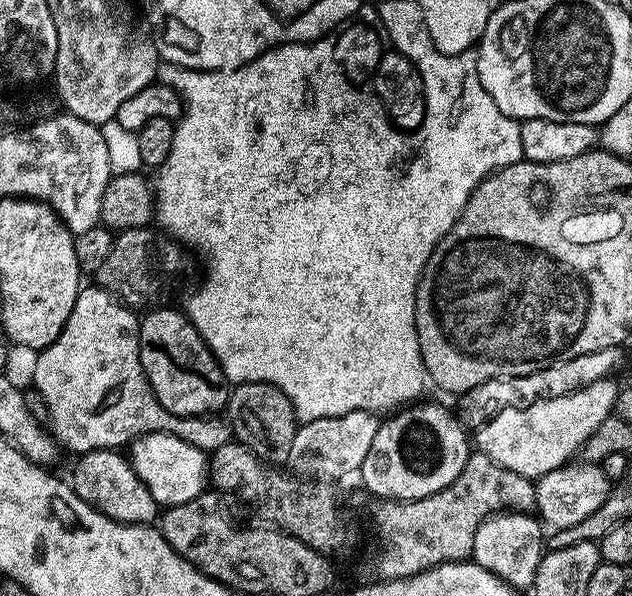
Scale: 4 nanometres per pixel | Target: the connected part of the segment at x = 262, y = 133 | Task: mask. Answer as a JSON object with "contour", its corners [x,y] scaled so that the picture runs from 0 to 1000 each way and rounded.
{"contour":[[[503,65],[487,72],[462,69],[457,76],[437,76],[434,82],[424,82],[421,89],[413,89],[397,106],[391,106],[377,116],[359,116],[354,119],[339,119],[335,116],[297,116],[288,109],[278,109],[264,101],[256,101],[248,112],[248,136],[256,143],[264,143],[277,151],[278,161],[293,168],[293,191],[277,210],[277,233],[271,237],[271,260],[255,277],[245,290],[245,371],[250,379],[275,404],[285,408],[294,419],[307,426],[320,424],[324,430],[324,473],[305,492],[305,500],[299,505],[296,530],[307,540],[315,555],[315,562],[328,576],[328,582],[340,596],[340,602],[350,611],[350,621],[356,626],[356,634],[364,643],[383,646],[384,643],[429,643],[460,669],[464,688],[472,708],[497,706],[498,703],[517,703],[519,700],[535,700],[549,696],[555,690],[581,690],[582,693],[601,695],[603,686],[612,690],[627,688],[642,676],[653,676],[661,671],[660,664],[671,656],[676,648],[676,628],[669,596],[663,589],[663,562],[660,560],[660,544],[657,542],[657,515],[660,513],[660,478],[666,471],[666,461],[672,456],[672,443],[682,435],[685,418],[709,394],[720,381],[720,374],[728,367],[729,357],[739,347],[752,314],[766,297],[777,290],[785,290],[799,277],[812,277],[826,268],[828,237],[824,233],[824,205],[796,193],[790,180],[777,166],[777,159],[767,156],[767,148],[755,133],[755,106],[748,99],[718,99],[715,96],[693,94],[691,102],[679,102],[674,109],[665,111],[666,131],[672,141],[672,198],[661,216],[652,220],[636,220],[616,201],[609,191],[609,181],[595,161],[582,154],[570,156],[566,144],[554,138],[552,131],[540,121],[540,111],[533,106],[533,96],[527,89],[527,69],[521,65]]]}

